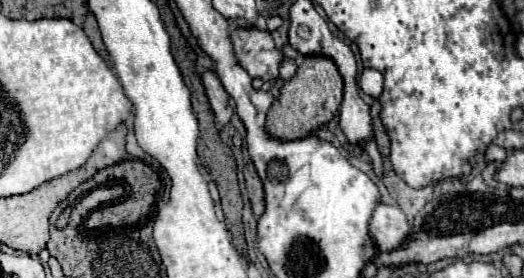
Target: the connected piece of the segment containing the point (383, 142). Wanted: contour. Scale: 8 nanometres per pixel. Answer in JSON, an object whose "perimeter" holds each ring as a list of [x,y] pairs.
{"perimeter":[[[373,99],[371,103],[371,125],[373,125],[373,139],[381,151],[383,157],[389,157],[389,139],[385,135],[385,127],[381,125],[379,121],[379,111],[381,111],[381,105],[377,99]]]}

